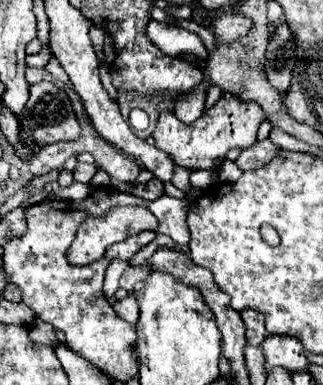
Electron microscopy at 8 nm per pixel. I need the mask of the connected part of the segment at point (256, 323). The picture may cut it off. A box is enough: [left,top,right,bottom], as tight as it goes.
[241,310,267,346]

